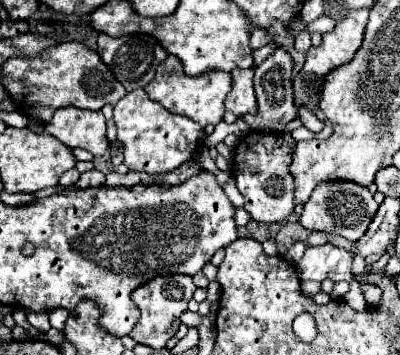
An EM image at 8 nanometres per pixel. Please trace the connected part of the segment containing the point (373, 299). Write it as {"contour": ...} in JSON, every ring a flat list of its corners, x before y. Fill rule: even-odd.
{"contour":[[360,284,360,286,369,306,374,306,380,303,382,291,379,287,369,284]]}

